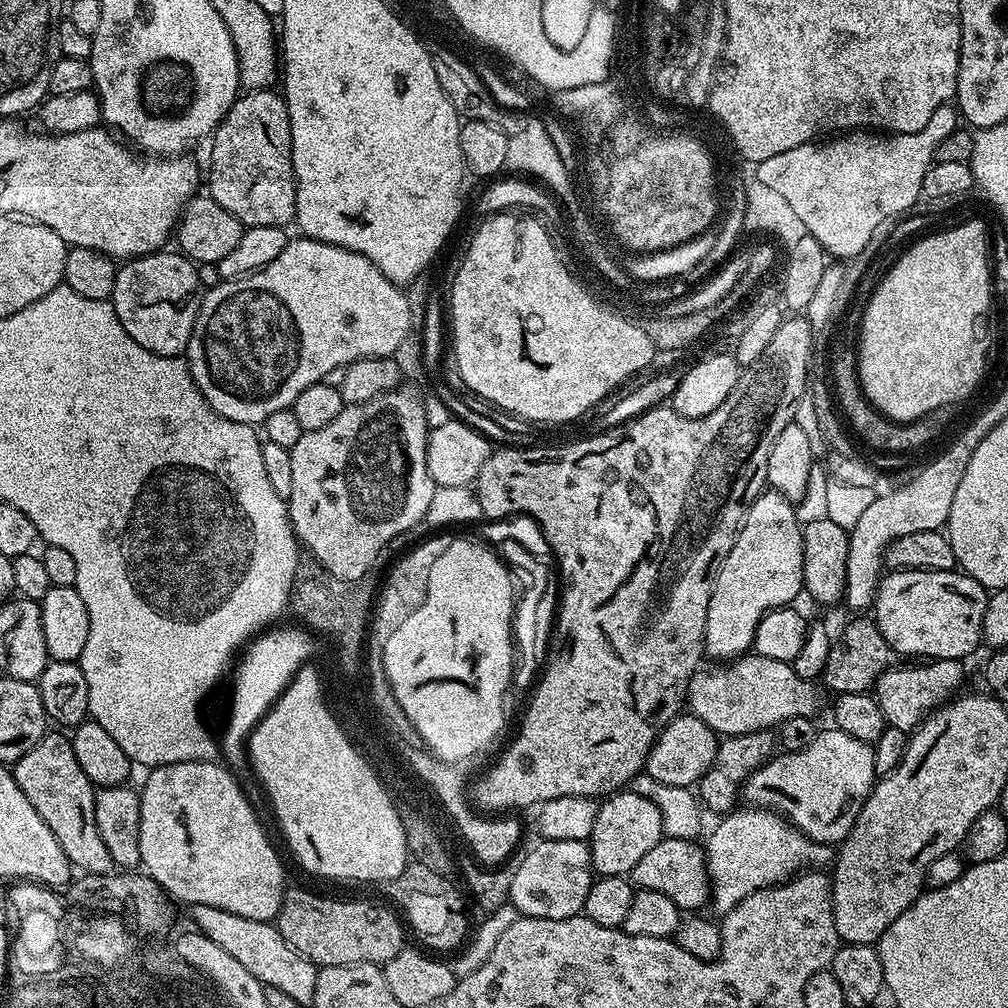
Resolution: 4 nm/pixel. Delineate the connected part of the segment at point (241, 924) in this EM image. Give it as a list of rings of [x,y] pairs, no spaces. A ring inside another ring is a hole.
[[[201,904],[191,905],[192,920],[195,931],[201,932],[214,946],[222,946],[230,958],[242,962],[250,974],[264,988],[282,990],[290,994],[290,998],[311,1006],[314,1002],[314,986],[316,985],[317,965],[310,963],[302,954],[295,952],[282,938],[282,934],[276,929],[275,923],[254,918],[242,918],[238,914],[230,914],[226,910],[218,910]]]

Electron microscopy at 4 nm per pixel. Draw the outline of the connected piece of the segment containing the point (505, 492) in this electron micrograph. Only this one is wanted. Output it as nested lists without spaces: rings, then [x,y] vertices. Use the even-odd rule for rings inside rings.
[[[796,314],[784,319],[778,326],[778,331],[774,333],[774,338],[770,338],[766,350],[762,350],[755,362],[741,371],[738,382],[734,390],[730,390],[726,402],[722,402],[718,410],[710,410],[710,414],[702,418],[686,418],[670,406],[659,406],[625,424],[600,430],[597,436],[588,436],[585,440],[576,440],[573,444],[562,445],[561,448],[504,448],[501,452],[493,451],[489,455],[488,461],[476,476],[474,485],[484,516],[492,520],[512,516],[515,512],[533,516],[540,523],[540,532],[560,563],[560,572],[564,575],[564,593],[560,596],[560,613],[556,616],[552,657],[545,668],[543,665],[531,689],[532,701],[524,712],[520,733],[513,738],[512,745],[501,754],[500,761],[476,784],[476,800],[482,807],[528,808],[531,804],[544,804],[550,798],[567,796],[604,798],[631,785],[632,779],[645,771],[653,742],[675,716],[681,715],[688,695],[688,683],[701,667],[700,656],[705,655],[706,610],[710,606],[712,582],[716,579],[716,572],[726,554],[730,554],[736,535],[740,533],[740,526],[746,515],[746,505],[753,504],[761,492],[765,491],[774,438],[778,438],[778,434],[782,434],[786,426],[793,424],[798,400],[804,392],[809,391],[808,363],[812,360],[812,336],[814,329],[803,315]]]

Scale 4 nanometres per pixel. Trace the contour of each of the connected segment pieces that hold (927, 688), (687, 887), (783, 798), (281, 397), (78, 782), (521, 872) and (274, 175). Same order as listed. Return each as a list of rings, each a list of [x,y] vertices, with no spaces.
[[[959,660],[916,662],[913,668],[893,666],[876,680],[874,695],[884,715],[885,725],[911,734],[935,708],[947,704],[961,691],[964,664]]]
[[[665,835],[651,850],[646,850],[630,873],[630,880],[637,889],[666,894],[681,910],[700,910],[709,903],[712,895],[712,879],[708,877],[708,858],[696,840],[670,838]]]
[[[828,726],[825,732],[824,729],[817,731],[814,742],[810,742],[806,750],[781,751],[768,759],[744,783],[743,799],[749,805],[766,808],[770,812],[785,817],[789,824],[793,824],[801,834],[810,837],[814,842],[829,846],[839,845],[840,841],[850,834],[866,798],[872,793],[872,785],[878,779],[872,749],[873,745],[858,742],[858,738],[850,738],[850,734],[846,734],[842,729]]]
[[[289,239],[286,250],[282,250],[282,254],[278,254],[278,258],[274,258],[274,262],[270,262],[270,266],[252,272],[248,276],[241,276],[239,280],[225,280],[217,288],[207,289],[203,293],[200,301],[200,313],[196,319],[186,353],[188,369],[192,372],[194,382],[209,406],[218,414],[222,414],[222,418],[230,418],[230,422],[242,422],[253,426],[263,425],[264,420],[270,418],[270,414],[274,414],[274,410],[291,408],[294,398],[298,398],[298,394],[302,394],[302,390],[306,390],[306,386],[314,386],[327,381],[331,377],[328,376],[331,372],[339,373],[349,364],[362,358],[395,357],[396,351],[403,346],[404,339],[407,338],[408,331],[412,328],[412,304],[408,301],[407,294],[404,293],[407,291],[390,278],[386,278],[382,274],[382,270],[378,270],[378,266],[374,266],[374,262],[370,262],[362,254],[351,252],[342,246],[334,246],[321,240],[299,239]]]
[[[49,731],[48,735],[42,738],[42,742],[38,742],[38,746],[34,746],[30,754],[26,754],[26,758],[22,758],[15,764],[11,774],[18,782],[18,790],[26,794],[26,798],[30,798],[30,806],[38,810],[42,822],[50,826],[50,834],[58,838],[58,846],[62,846],[64,856],[72,863],[73,869],[84,874],[93,872],[99,876],[113,871],[112,859],[102,838],[98,835],[98,826],[94,822],[94,798],[96,797],[94,785],[88,781],[86,774],[82,774],[82,766],[78,766],[78,758],[74,758],[72,741],[63,731]]]
[[[541,839],[514,874],[509,903],[519,915],[561,920],[579,915],[594,881],[592,855],[585,841]]]
[[[248,90],[237,95],[236,101],[225,114],[224,121],[217,126],[210,137],[212,153],[208,156],[207,195],[230,210],[245,228],[254,226],[278,226],[284,228],[296,219],[296,175],[292,169],[292,135],[290,114],[279,91]]]

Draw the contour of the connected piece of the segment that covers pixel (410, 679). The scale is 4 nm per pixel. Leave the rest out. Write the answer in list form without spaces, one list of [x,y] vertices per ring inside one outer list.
[[[461,538],[454,539],[453,545],[447,547],[446,550],[442,550],[442,554],[439,555],[438,559],[434,562],[432,566],[429,567],[429,582],[428,588],[425,591],[425,600],[420,606],[404,622],[402,626],[398,627],[398,630],[394,631],[394,634],[390,635],[390,638],[386,639],[384,646],[384,668],[386,678],[389,680],[389,686],[392,688],[393,696],[397,699],[398,706],[400,706],[409,718],[410,722],[415,726],[417,734],[419,734],[421,740],[424,741],[425,747],[434,756],[440,760],[445,760],[449,762],[467,762],[475,752],[480,752],[500,731],[504,728],[504,695],[510,692],[510,685],[512,683],[512,669],[514,667],[514,637],[512,635],[512,622],[514,619],[514,592],[512,596],[512,580],[514,584],[514,576],[508,573],[508,568],[487,548],[484,544],[475,544],[472,540],[461,540]]]

